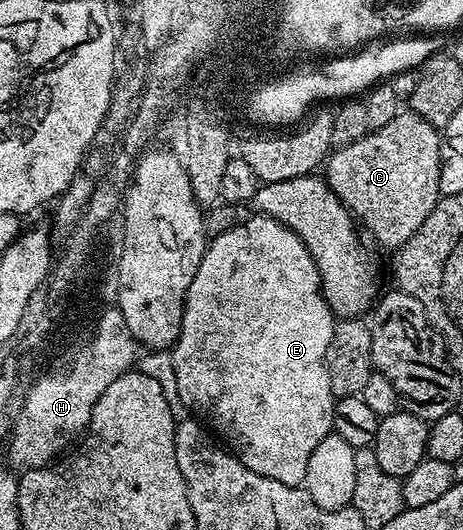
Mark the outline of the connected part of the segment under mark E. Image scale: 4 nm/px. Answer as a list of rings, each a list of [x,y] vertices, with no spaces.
[[[253,215],[250,221],[245,221],[242,225],[241,222],[234,223],[227,231],[223,231],[208,242],[203,259],[199,263],[199,271],[195,271],[195,279],[191,279],[191,287],[187,287],[181,330],[171,349],[175,381],[178,383],[182,406],[186,410],[190,409],[193,412],[190,414],[200,418],[214,434],[220,435],[224,444],[241,460],[243,467],[251,467],[255,475],[275,479],[275,483],[304,486],[311,453],[325,436],[333,432],[335,398],[324,360],[331,347],[334,324],[333,312],[330,311],[329,304],[321,294],[321,275],[315,265],[315,259],[307,251],[301,237],[283,223],[264,215]]]

